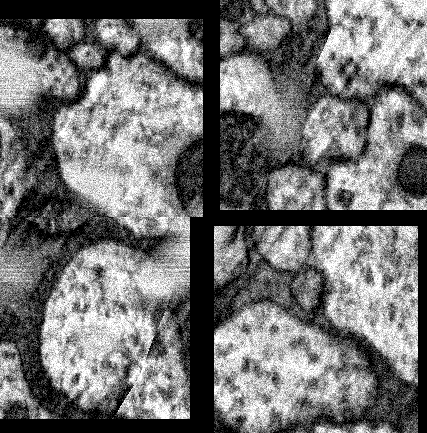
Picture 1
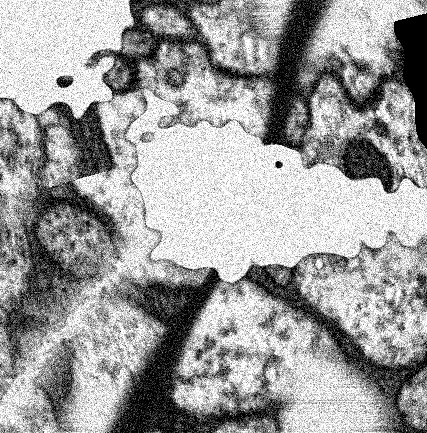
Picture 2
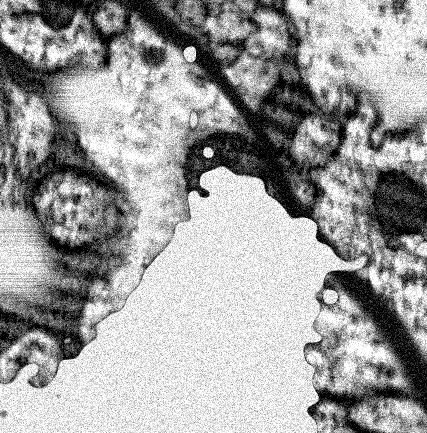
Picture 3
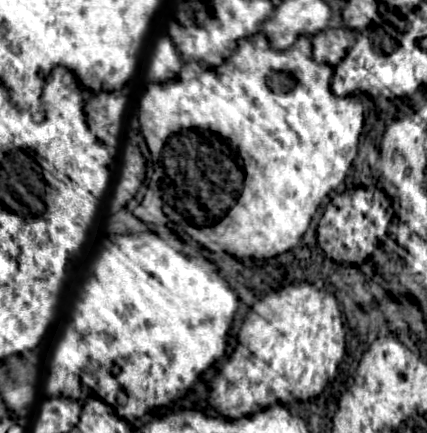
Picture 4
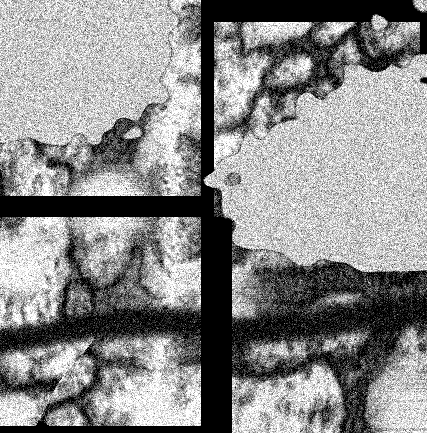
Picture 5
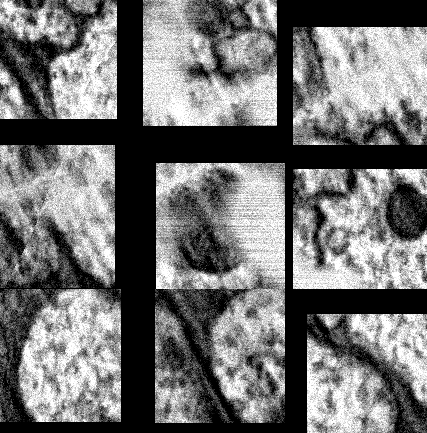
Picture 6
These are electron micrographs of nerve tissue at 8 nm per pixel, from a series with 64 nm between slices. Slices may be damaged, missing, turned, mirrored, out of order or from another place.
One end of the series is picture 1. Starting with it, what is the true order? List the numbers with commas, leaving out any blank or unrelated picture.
1, 6, 2, 5, 3, 4

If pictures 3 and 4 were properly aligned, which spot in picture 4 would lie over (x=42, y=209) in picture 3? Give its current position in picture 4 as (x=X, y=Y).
(x=381, y=224)

